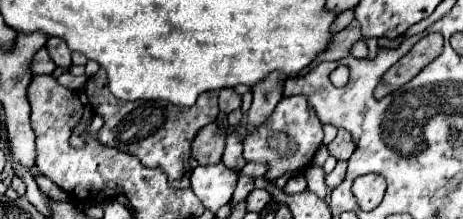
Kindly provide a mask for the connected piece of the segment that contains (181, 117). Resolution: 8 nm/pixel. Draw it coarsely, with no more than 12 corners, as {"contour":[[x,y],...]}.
{"contour":[[100,69],[84,85],[96,139],[190,187],[190,143],[218,93],[182,109],[118,101]]}

